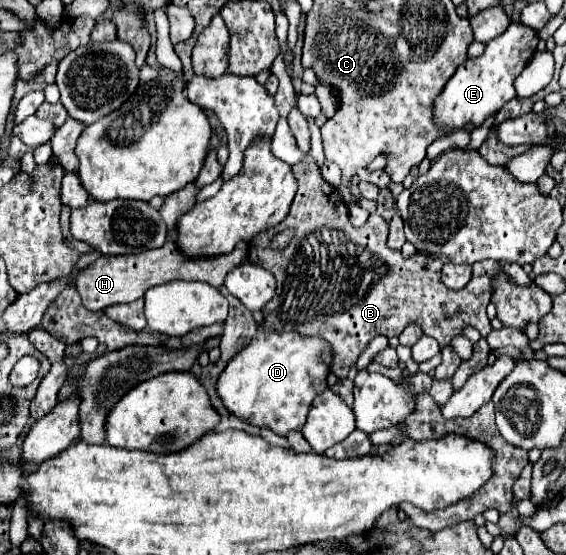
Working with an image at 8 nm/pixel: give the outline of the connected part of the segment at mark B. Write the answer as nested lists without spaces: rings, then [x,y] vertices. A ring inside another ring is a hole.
[[[293,107],[291,113],[287,115],[287,123],[297,141],[297,147],[305,153],[305,157],[299,163],[291,165],[299,189],[297,189],[297,195],[293,199],[291,211],[285,217],[285,221],[281,225],[277,225],[275,229],[269,229],[269,231],[257,235],[251,243],[253,249],[257,251],[259,265],[265,267],[267,271],[271,271],[277,279],[275,295],[263,307],[263,329],[265,331],[297,331],[299,335],[305,335],[305,337],[319,335],[321,339],[325,339],[331,345],[329,371],[335,373],[339,379],[347,377],[349,367],[355,365],[357,357],[369,345],[369,341],[373,337],[377,337],[377,335],[399,337],[401,331],[409,323],[419,325],[423,335],[437,339],[441,349],[451,345],[451,339],[461,335],[467,325],[475,327],[481,333],[481,337],[487,337],[491,331],[491,323],[489,323],[485,307],[489,305],[491,295],[493,295],[493,283],[491,283],[493,275],[503,271],[504,263],[504,273],[509,279],[518,285],[528,286],[531,284],[531,279],[523,271],[522,266],[515,262],[485,259],[485,261],[479,261],[473,265],[473,279],[469,281],[469,285],[465,289],[461,289],[461,291],[447,289],[441,283],[441,261],[439,259],[431,259],[429,255],[419,255],[419,253],[409,259],[403,259],[401,251],[393,251],[387,247],[387,221],[383,217],[373,213],[363,227],[357,229],[351,225],[347,203],[337,195],[339,191],[323,179],[319,167],[313,163],[313,157],[309,155],[307,119],[297,111],[297,107]],[[287,227],[293,229],[293,239],[289,241],[289,245],[283,251],[275,251],[271,247],[273,235],[279,231],[285,231]]]

